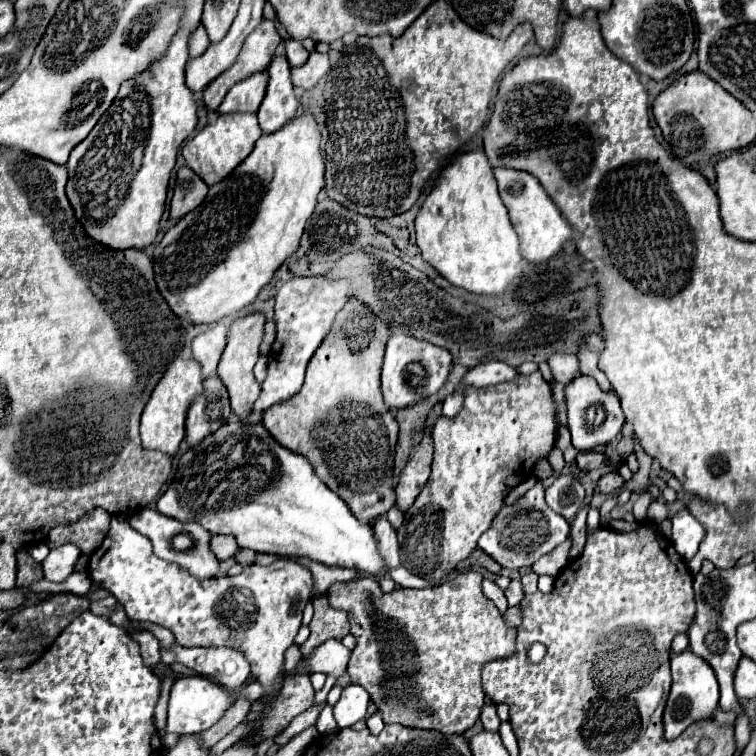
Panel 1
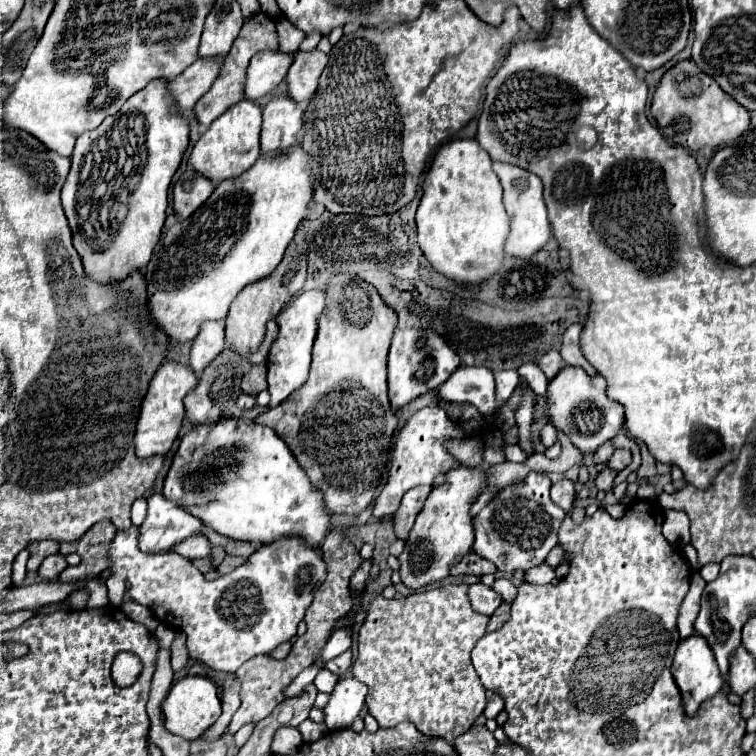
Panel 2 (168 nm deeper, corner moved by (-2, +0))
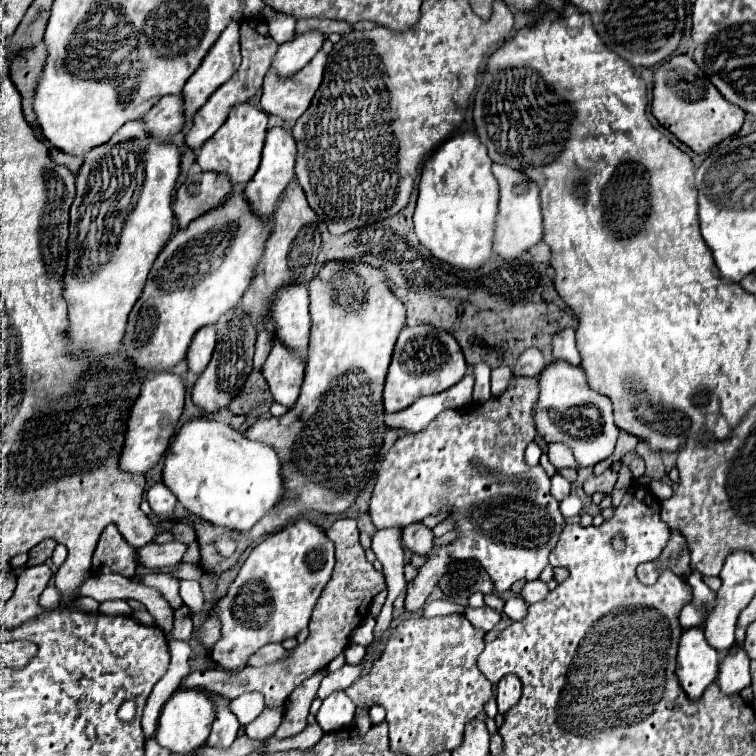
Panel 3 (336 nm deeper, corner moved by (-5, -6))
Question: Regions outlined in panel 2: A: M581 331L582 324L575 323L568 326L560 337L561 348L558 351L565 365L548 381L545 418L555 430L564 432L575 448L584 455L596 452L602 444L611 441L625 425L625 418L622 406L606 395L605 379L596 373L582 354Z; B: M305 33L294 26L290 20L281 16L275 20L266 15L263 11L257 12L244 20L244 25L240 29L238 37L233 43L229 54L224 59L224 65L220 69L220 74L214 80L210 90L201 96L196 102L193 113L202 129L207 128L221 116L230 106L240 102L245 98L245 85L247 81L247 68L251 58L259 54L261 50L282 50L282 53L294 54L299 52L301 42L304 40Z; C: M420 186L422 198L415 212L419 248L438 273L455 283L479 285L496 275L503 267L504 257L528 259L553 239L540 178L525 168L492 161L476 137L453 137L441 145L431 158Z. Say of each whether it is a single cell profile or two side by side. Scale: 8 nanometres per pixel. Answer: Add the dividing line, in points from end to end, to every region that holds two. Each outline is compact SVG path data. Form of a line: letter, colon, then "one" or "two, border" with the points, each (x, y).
A: two, border (565, 365), (579, 366), (589, 374), (596, 374)
B: two, border (276, 20), (274, 25), (277, 46), (279, 48)
C: two, border (493, 161), (491, 168), (502, 189), (503, 207), (509, 223), (503, 246), (506, 255)

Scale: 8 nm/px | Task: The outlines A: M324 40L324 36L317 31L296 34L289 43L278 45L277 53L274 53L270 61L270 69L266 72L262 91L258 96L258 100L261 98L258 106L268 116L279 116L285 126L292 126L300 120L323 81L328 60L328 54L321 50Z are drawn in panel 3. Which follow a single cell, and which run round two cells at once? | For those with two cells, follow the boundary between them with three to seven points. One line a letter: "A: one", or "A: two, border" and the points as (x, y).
A: two, border (320, 48), (296, 74), (287, 78), (280, 78), (272, 70), (269, 70)

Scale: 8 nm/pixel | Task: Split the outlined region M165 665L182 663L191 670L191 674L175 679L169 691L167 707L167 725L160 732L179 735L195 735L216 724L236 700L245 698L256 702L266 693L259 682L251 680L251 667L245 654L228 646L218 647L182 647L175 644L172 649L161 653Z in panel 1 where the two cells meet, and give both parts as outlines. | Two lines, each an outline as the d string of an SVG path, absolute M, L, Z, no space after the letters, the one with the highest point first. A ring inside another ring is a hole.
M175 644L161 653L161 661L165 665L181 662L192 673L201 674L230 691L241 689L251 680L248 659L233 647L182 647Z
M191 673L183 675L175 679L173 686L169 691L169 701L167 707L167 725L164 730L160 732L163 736L165 733L173 733L179 735L195 735L201 731L211 728L216 724L230 706L236 700L245 698L256 702L258 698L265 695L266 689L259 684L259 682L250 680L245 686L237 691L230 691L217 682L210 680L198 673Z

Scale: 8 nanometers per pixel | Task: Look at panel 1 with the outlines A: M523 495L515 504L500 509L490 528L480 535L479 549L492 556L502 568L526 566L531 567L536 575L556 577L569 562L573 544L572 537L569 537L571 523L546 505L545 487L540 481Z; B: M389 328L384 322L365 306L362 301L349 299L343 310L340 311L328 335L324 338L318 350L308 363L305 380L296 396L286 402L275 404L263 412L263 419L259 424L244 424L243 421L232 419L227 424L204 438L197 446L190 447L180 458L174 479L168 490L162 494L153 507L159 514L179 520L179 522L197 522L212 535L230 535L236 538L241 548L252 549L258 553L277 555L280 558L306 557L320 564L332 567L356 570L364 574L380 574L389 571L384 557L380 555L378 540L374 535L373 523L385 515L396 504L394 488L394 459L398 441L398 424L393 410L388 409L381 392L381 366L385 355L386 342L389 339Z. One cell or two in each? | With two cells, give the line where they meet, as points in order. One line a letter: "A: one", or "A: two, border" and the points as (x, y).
A: two, border (569, 537), (549, 552), (530, 566)
B: two, border (260, 423), (281, 445), (300, 453), (319, 479), (361, 521), (372, 525)

